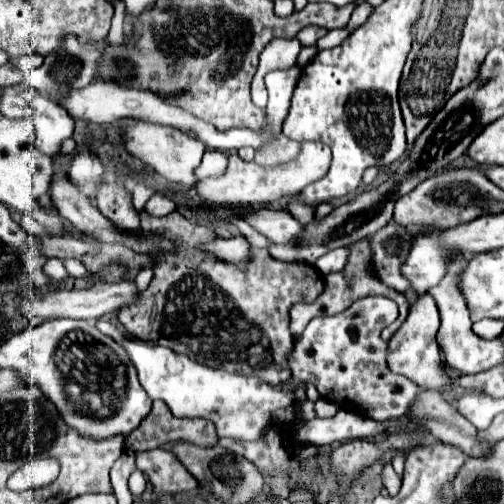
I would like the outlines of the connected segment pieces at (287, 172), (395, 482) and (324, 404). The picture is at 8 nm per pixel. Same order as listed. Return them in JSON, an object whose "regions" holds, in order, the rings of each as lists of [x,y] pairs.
{"regions":[[[[304,142],[300,154],[286,164],[264,168],[256,162],[246,162],[238,154],[228,156],[228,168],[220,176],[204,178],[198,182],[196,190],[202,198],[204,206],[220,206],[220,208],[238,208],[238,206],[266,206],[282,196],[296,196],[302,188],[306,188],[310,182],[316,182],[326,174],[330,168],[330,150],[322,142]]],[[[386,462],[386,464],[384,464],[382,480],[384,480],[384,488],[386,488],[388,494],[396,494],[396,492],[399,492],[402,480],[396,472],[394,472],[394,468],[392,468],[392,464],[390,464],[390,462]]],[[[320,398],[320,400],[316,402],[316,414],[318,414],[320,418],[330,418],[330,416],[334,416],[338,410],[340,410],[340,408],[338,408],[334,402],[328,402],[328,400],[324,400],[324,398]]]]}

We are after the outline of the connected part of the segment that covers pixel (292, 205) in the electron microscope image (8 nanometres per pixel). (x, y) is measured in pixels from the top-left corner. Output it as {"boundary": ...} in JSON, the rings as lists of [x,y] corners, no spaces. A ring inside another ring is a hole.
{"boundary":[[[290,200],[290,202],[288,202],[288,212],[290,212],[298,222],[302,222],[302,224],[310,222],[312,216],[314,216],[314,210],[312,210],[310,206],[302,206],[302,204],[296,202],[296,200]]]}

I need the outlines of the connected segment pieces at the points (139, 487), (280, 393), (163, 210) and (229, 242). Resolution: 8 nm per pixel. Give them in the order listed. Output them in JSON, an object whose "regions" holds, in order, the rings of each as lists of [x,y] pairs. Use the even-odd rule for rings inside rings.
{"regions":[[[[136,468],[130,476],[130,492],[132,492],[132,496],[140,496],[144,492],[144,488],[146,488],[146,478],[144,478],[142,470]]],[[[96,322],[96,328],[102,330],[102,334],[108,334],[112,340],[120,342],[120,346],[124,346],[126,354],[130,356],[136,372],[138,372],[138,380],[142,384],[142,388],[148,392],[148,396],[152,400],[164,400],[172,414],[176,418],[206,418],[212,420],[218,432],[218,438],[236,438],[236,440],[244,440],[244,442],[256,442],[260,440],[260,436],[264,434],[264,430],[268,430],[272,426],[272,422],[276,422],[276,412],[284,410],[288,406],[294,406],[298,402],[296,392],[298,392],[298,384],[294,378],[290,378],[284,384],[276,384],[270,386],[264,380],[256,378],[256,376],[240,376],[240,374],[230,374],[224,368],[212,368],[206,364],[198,364],[194,360],[190,360],[184,354],[176,354],[164,346],[156,346],[156,344],[140,344],[138,338],[132,338],[128,332],[120,332],[118,326],[110,324],[110,322]]],[[[154,194],[148,202],[146,202],[146,214],[148,216],[152,216],[152,218],[162,218],[162,216],[168,216],[170,212],[174,212],[176,210],[176,204],[170,200],[170,198],[166,198],[166,196],[162,196],[162,194]]],[[[234,236],[234,238],[218,238],[216,242],[212,242],[210,246],[206,246],[204,250],[208,250],[210,254],[224,258],[226,262],[232,262],[236,266],[246,266],[248,262],[248,252],[250,252],[250,244],[246,242],[244,236]]]]}

